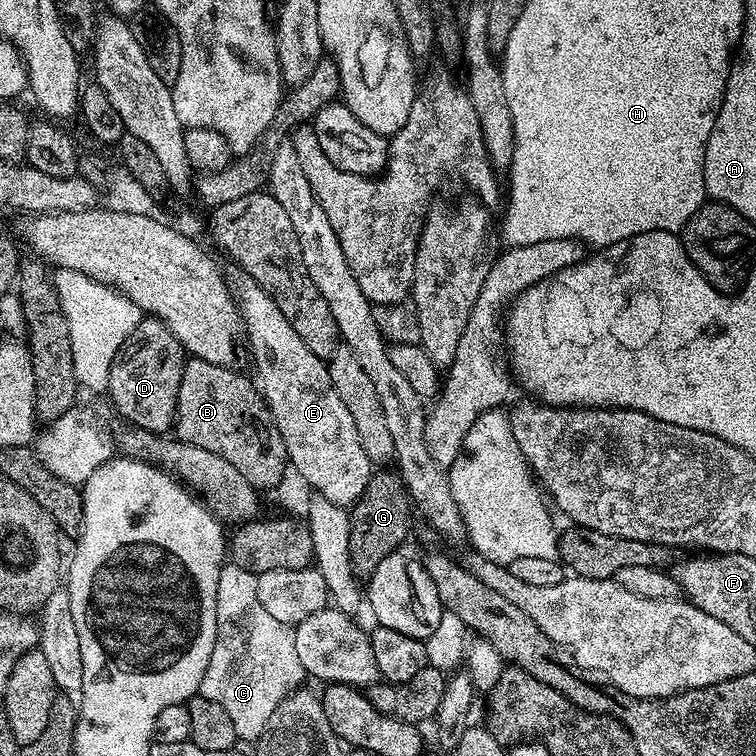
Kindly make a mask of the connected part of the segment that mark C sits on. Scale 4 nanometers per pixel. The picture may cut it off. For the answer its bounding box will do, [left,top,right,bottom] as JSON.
[199,562,306,742]

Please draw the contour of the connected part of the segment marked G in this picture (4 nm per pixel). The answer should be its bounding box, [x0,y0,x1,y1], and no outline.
[350,471,408,578]

